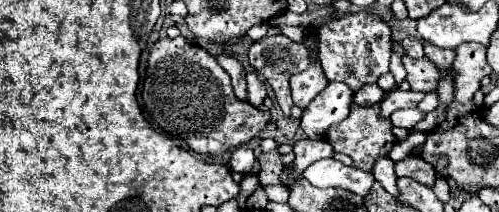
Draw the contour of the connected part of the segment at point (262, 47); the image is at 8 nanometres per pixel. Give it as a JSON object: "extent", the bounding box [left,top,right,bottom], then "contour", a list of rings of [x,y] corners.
{"extent":[249,34,309,118],"contour":[[[273,34],[273,36],[265,36],[261,38],[259,42],[253,42],[251,50],[249,50],[249,64],[255,68],[255,72],[265,78],[273,92],[275,92],[275,98],[277,98],[277,104],[279,108],[283,110],[285,118],[289,118],[291,114],[291,106],[293,106],[293,100],[291,100],[291,92],[289,92],[289,78],[297,72],[303,72],[309,64],[309,52],[305,48],[305,44],[299,44],[299,42],[293,42],[289,40],[287,36],[283,34]]]}

